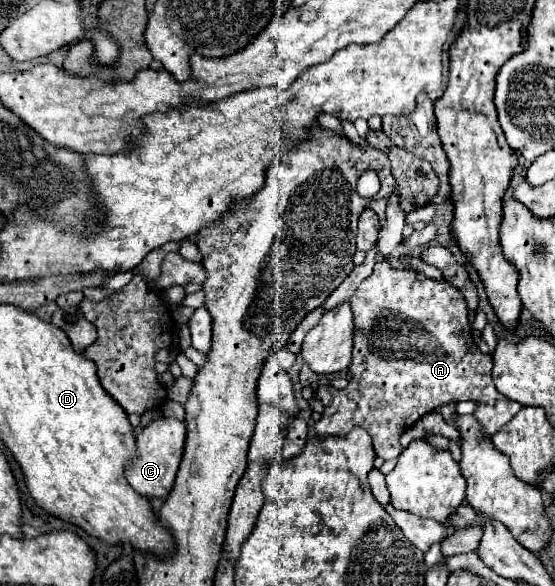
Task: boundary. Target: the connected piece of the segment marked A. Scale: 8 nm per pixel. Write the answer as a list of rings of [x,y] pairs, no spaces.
[[[381,261],[381,263],[375,265],[371,277],[367,277],[367,279],[357,287],[357,291],[353,293],[353,297],[351,297],[347,303],[351,305],[353,321],[355,321],[355,347],[353,347],[353,359],[351,359],[351,367],[349,367],[349,369],[351,369],[351,381],[349,381],[349,385],[347,385],[345,389],[341,389],[341,391],[337,391],[337,389],[325,389],[325,385],[319,387],[319,399],[321,399],[321,403],[323,403],[325,409],[323,409],[321,421],[315,425],[317,437],[345,435],[345,433],[349,433],[351,429],[361,427],[361,429],[365,429],[365,431],[371,435],[371,439],[373,439],[373,449],[375,449],[375,455],[377,455],[377,457],[381,457],[381,459],[397,459],[397,457],[399,457],[399,451],[401,451],[401,445],[399,445],[401,433],[403,433],[405,429],[409,429],[409,427],[411,427],[417,419],[421,419],[425,413],[431,413],[431,411],[439,409],[439,407],[445,405],[447,401],[467,401],[467,399],[477,401],[479,407],[477,407],[477,411],[475,411],[475,417],[479,419],[479,423],[481,423],[481,427],[483,427],[483,431],[485,431],[487,435],[495,435],[495,433],[497,433],[503,425],[507,425],[507,423],[515,417],[515,413],[521,409],[519,403],[503,397],[503,395],[495,389],[493,379],[491,379],[491,355],[483,355],[483,353],[479,351],[479,347],[473,343],[473,339],[471,339],[471,329],[469,329],[467,301],[465,301],[463,293],[461,293],[457,287],[453,287],[449,281],[445,281],[445,279],[431,279],[431,277],[419,273],[419,271],[413,271],[413,269],[395,269],[389,261]]]

